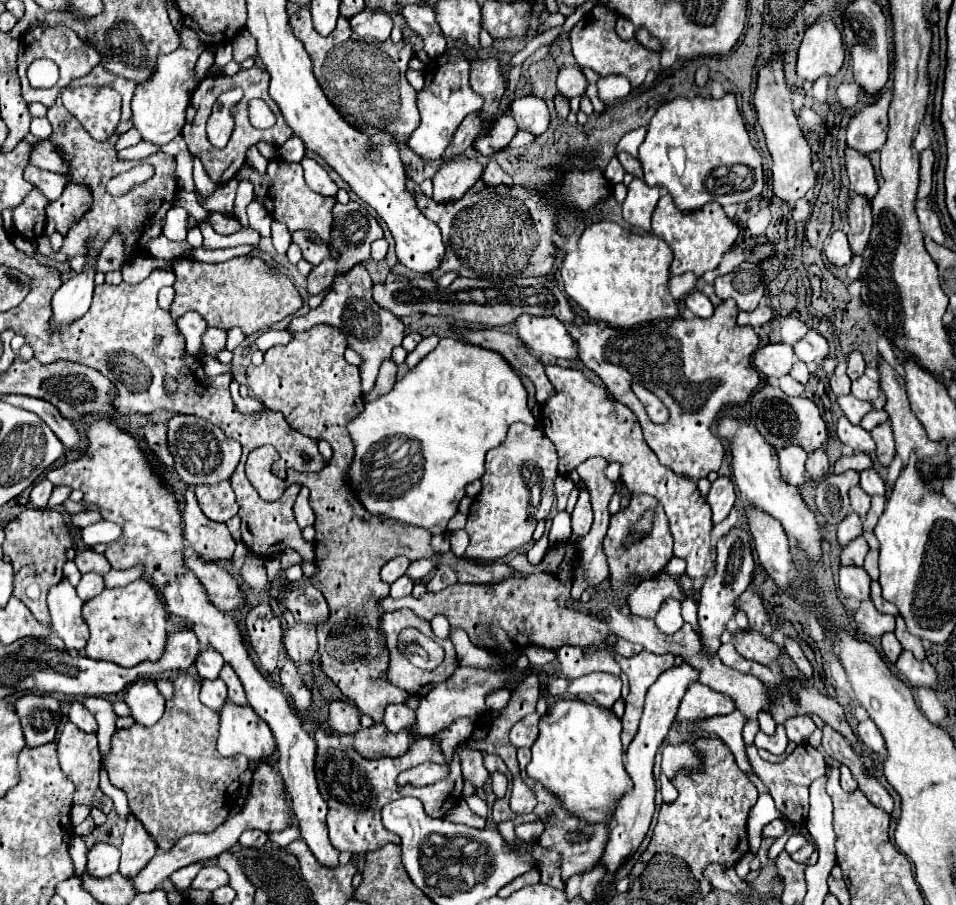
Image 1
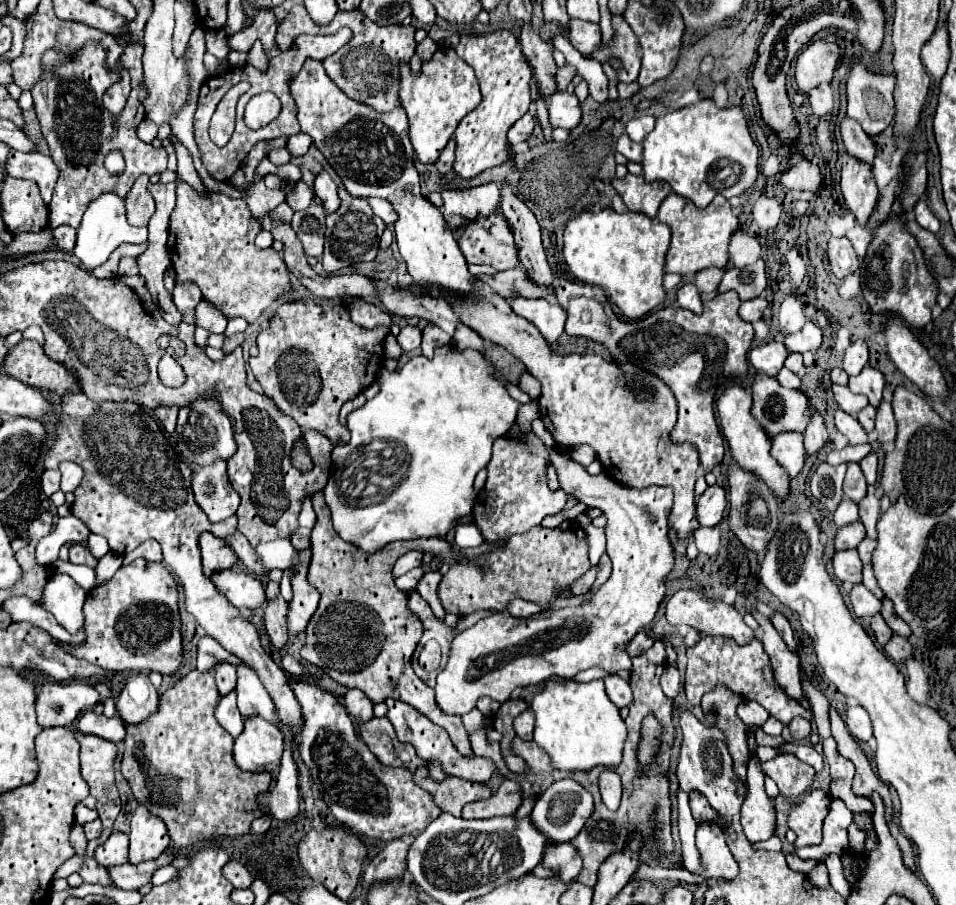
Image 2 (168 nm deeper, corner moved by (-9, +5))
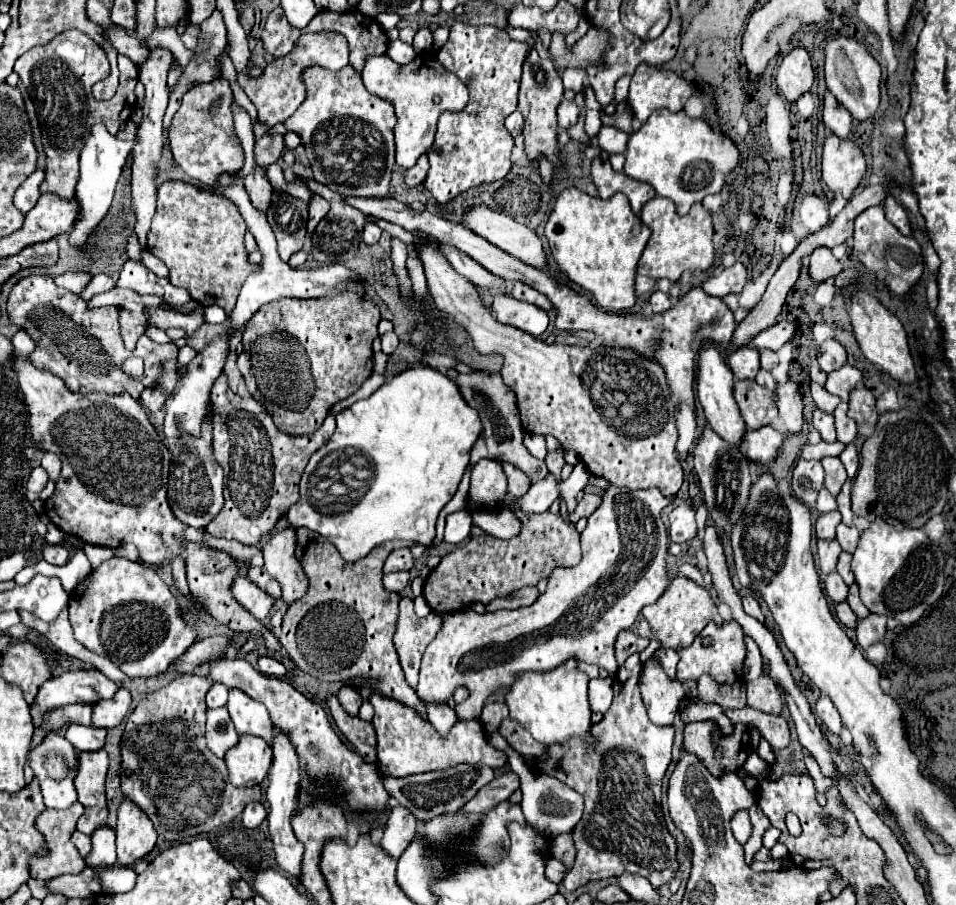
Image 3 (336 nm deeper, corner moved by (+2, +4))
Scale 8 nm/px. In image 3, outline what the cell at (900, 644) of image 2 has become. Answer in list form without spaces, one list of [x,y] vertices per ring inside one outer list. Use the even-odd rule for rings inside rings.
[[[869,615],[867,619],[861,619],[857,625],[857,641],[863,649],[871,647],[873,643],[879,643],[887,633],[887,617],[883,615]]]

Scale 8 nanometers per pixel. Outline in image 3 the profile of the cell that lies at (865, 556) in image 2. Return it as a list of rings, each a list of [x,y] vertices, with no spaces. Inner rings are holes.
[[[839,525],[837,527],[837,541],[841,543],[843,551],[853,553],[857,549],[859,543],[859,531],[855,527],[847,527],[847,525]]]

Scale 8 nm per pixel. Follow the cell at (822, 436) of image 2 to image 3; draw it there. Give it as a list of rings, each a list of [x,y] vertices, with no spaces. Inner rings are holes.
[[[787,381],[785,385],[779,385],[775,393],[777,393],[779,415],[785,425],[787,437],[801,433],[805,419],[803,419],[803,397],[799,393],[799,387],[793,381]]]

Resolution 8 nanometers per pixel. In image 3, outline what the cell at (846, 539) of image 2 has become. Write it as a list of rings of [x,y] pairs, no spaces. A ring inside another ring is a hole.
[[[831,511],[831,513],[821,515],[817,519],[817,525],[815,525],[817,539],[835,539],[837,523],[841,523],[841,515],[837,515],[837,511]]]

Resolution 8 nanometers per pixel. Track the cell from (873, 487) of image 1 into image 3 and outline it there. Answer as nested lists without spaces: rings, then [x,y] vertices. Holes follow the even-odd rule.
[[[851,443],[851,445],[847,445],[839,459],[843,461],[843,465],[845,465],[845,469],[847,469],[849,479],[855,479],[855,475],[857,475],[857,467],[859,467],[859,453],[857,453],[855,445],[853,445],[853,443]]]

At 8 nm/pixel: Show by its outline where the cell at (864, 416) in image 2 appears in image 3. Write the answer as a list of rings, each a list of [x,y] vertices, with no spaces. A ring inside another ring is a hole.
[[[841,403],[841,405],[835,409],[835,413],[833,413],[833,417],[835,417],[835,427],[837,427],[837,439],[839,439],[841,443],[853,443],[855,437],[857,437],[857,423],[855,423],[853,419],[849,419],[847,407],[849,407],[847,403]]]

